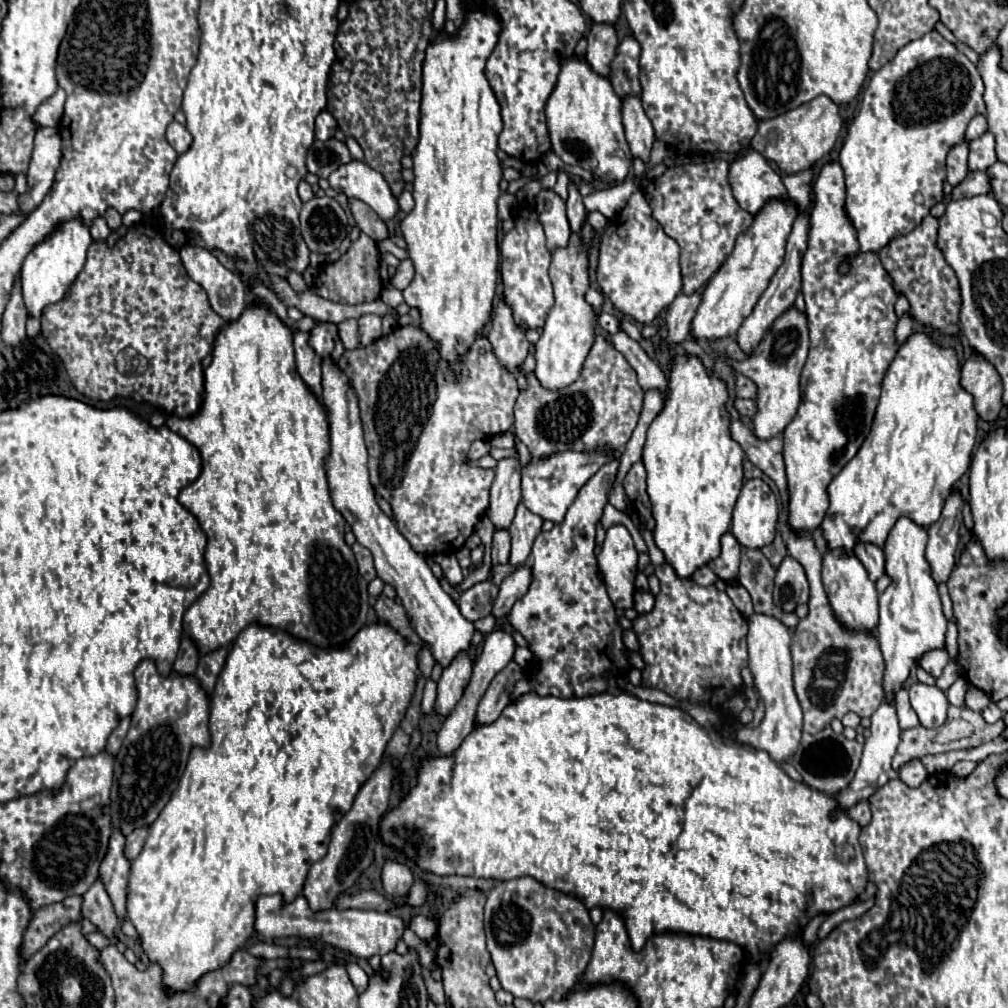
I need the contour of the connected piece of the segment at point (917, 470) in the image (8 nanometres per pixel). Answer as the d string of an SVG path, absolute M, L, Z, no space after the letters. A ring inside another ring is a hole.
M913 332L897 350L885 378L883 392L875 412L869 436L851 462L829 484L831 506L821 524L829 548L847 548L853 552L853 540L869 540L871 544L885 544L889 528L897 516L907 516L921 526L933 524L941 516L945 496L953 484L967 472L973 446L977 440L977 412L973 396L961 386L959 356L953 348L943 348L925 332Z

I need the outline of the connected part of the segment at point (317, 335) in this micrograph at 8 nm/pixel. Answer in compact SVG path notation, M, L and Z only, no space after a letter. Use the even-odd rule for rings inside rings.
M325 322L325 324L321 324L321 326L317 326L317 328L311 330L309 344L313 344L313 350L321 358L325 358L325 356L329 356L333 352L333 336L335 334L337 334L337 326Z

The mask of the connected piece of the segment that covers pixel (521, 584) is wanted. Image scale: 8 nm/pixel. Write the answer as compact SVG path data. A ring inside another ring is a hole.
M521 566L521 568L511 572L503 580L499 596L497 596L495 604L493 604L493 616L495 618L503 618L509 612L509 608L515 604L515 600L521 598L529 590L531 578L533 578L531 576L531 568L529 566Z

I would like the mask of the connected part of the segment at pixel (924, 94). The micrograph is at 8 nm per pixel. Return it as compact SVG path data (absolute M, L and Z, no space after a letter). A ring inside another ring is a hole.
M931 30L923 38L903 46L893 60L873 74L863 92L859 114L847 128L847 138L839 154L839 164L845 172L847 184L845 210L859 234L861 252L879 252L891 238L909 234L929 214L939 196L943 196L945 156L953 144L959 144L965 138L969 120L975 114L985 114L985 102L981 96L983 80L975 64L937 30Z

